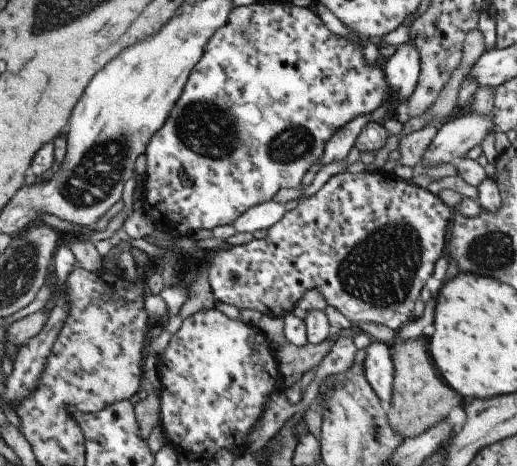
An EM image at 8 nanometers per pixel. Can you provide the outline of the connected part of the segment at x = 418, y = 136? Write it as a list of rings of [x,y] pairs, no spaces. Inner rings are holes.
[[[424,125],[422,129],[413,131],[412,133],[402,136],[398,141],[397,150],[400,152],[398,160],[387,160],[383,165],[382,171],[392,173],[396,164],[408,166],[410,168],[416,167],[420,159],[430,145],[432,138],[436,135],[437,128],[430,125]]]

